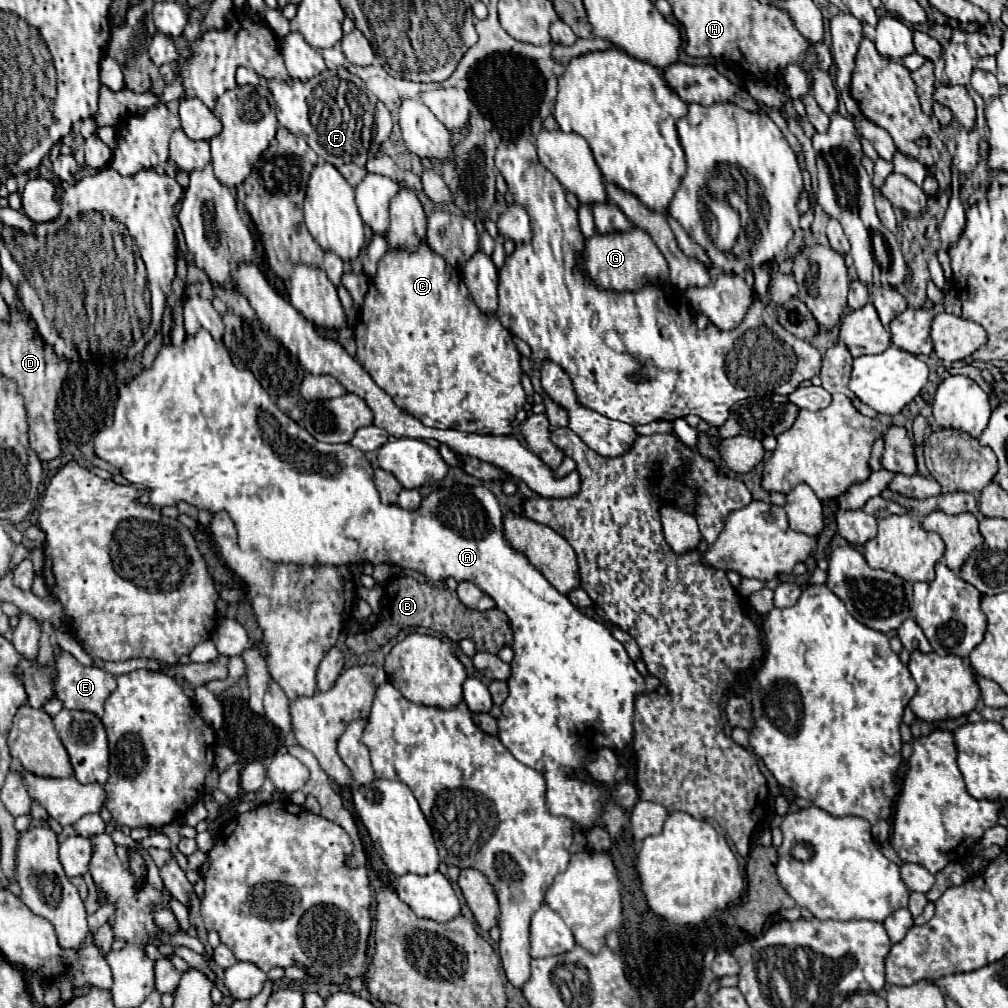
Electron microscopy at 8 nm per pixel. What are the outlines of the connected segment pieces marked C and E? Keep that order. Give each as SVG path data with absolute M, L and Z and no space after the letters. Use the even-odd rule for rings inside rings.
M421 243L417 251L395 251L379 261L377 273L369 283L361 307L365 335L357 339L355 359L403 411L411 413L427 427L511 435L511 421L525 405L519 351L513 345L511 333L495 315L489 317L479 311L459 271L447 265L441 255L433 253L427 243Z
M61 651L55 661L57 667L57 683L55 693L57 699L63 701L65 709L89 711L97 717L103 715L103 703L109 693L117 687L115 677L97 669L83 667L73 655Z

